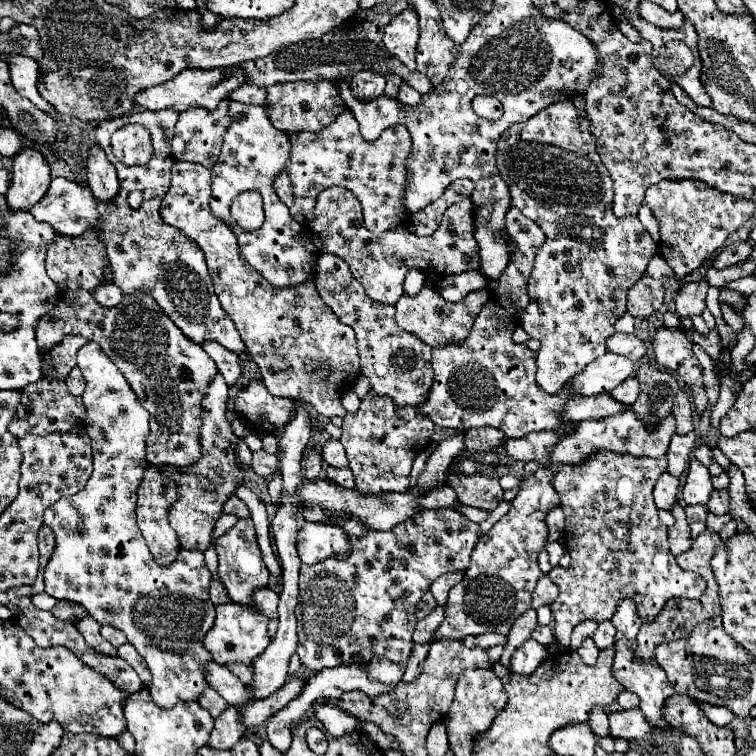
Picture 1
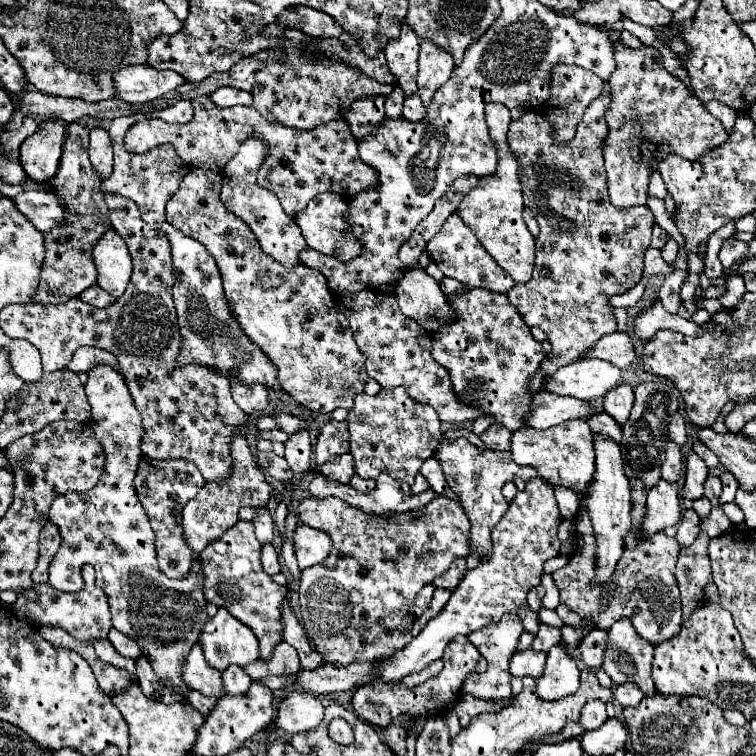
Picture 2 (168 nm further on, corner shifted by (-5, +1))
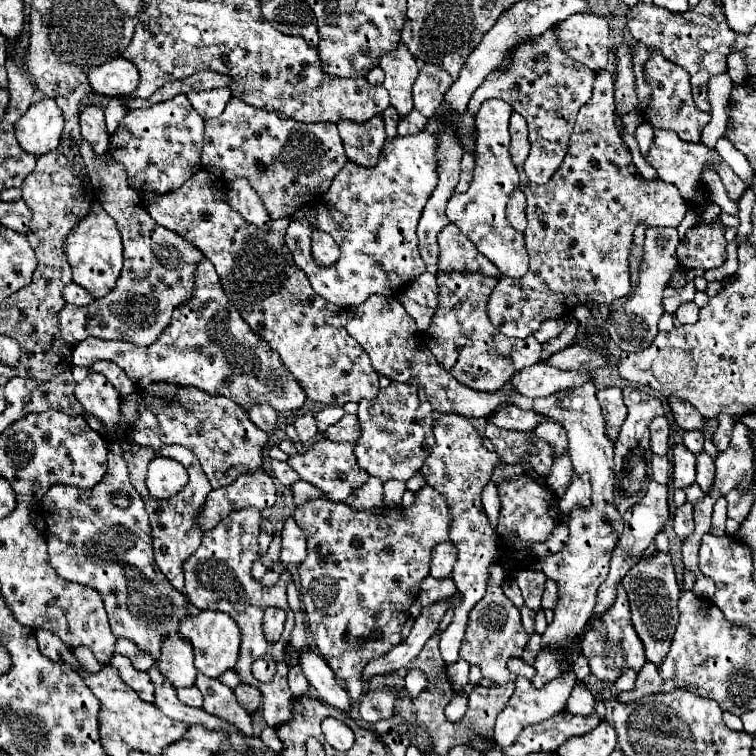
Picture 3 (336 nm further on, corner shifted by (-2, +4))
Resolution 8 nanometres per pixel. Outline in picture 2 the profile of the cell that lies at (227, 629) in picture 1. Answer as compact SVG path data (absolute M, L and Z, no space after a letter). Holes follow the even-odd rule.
M223 607L215 617L207 619L199 643L207 663L219 671L229 665L247 665L259 659L259 643L253 631L239 619L233 619Z

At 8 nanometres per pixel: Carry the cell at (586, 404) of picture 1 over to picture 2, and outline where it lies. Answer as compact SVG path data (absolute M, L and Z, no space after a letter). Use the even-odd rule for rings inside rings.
M539 391L533 397L531 413L527 415L527 425L533 429L549 429L563 421L571 419L589 419L597 413L593 403L585 403L581 399L553 395L549 391Z

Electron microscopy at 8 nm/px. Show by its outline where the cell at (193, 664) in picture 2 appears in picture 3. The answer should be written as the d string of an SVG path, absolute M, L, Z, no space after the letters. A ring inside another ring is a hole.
M178 634L170 636L170 640L162 640L162 656L158 658L158 670L174 688L194 686L196 668L194 668L194 654L192 646L182 640Z

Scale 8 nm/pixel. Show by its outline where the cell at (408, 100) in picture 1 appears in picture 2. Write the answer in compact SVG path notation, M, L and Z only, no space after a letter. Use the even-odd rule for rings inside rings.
M407 95L403 103L403 117L409 121L421 121L425 117L425 107L417 95Z

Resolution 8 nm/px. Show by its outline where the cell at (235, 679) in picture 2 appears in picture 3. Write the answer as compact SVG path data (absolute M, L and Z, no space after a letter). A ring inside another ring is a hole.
M202 674L196 676L196 686L204 696L202 708L206 712L234 724L244 736L254 736L250 714L244 708L240 708L232 688L224 686L216 678L208 678L208 676L202 676Z

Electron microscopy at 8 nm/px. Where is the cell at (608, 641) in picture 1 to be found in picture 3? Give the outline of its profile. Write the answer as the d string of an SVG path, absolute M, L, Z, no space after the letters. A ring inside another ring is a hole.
M580 654L580 658L576 660L574 664L574 674L576 674L576 682L582 682L588 674L590 674L590 666L588 666L588 660Z

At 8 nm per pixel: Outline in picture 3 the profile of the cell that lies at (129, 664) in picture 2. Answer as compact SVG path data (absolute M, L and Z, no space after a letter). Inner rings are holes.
M116 654L116 656L110 660L110 664L118 668L120 678L122 678L122 682L124 682L128 688L132 688L142 700L154 704L154 686L150 684L150 676L148 676L146 672L134 670L132 664L130 664L130 660L126 660L126 656L122 656L122 654Z

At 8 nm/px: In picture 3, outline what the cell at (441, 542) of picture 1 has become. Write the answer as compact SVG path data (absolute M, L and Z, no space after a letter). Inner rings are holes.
M422 486L414 496L410 508L384 506L356 512L346 504L332 504L326 498L316 498L294 510L294 520L302 532L306 532L308 540L308 556L298 566L308 634L332 672L346 682L346 690L354 702L366 692L362 668L370 660L384 656L394 644L400 644L400 630L408 620L408 610L416 600L420 582L430 574L430 552L436 544L448 540L450 512L446 498L430 486Z

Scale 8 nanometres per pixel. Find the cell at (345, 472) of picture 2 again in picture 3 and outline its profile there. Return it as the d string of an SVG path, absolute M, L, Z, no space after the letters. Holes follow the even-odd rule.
M322 438L316 444L312 444L304 454L290 456L288 464L300 474L302 480L320 488L324 498L328 498L330 502L346 502L350 492L354 488L360 488L370 478L368 472L362 472L362 468L358 468L358 462L354 460L352 442L332 442L332 440Z

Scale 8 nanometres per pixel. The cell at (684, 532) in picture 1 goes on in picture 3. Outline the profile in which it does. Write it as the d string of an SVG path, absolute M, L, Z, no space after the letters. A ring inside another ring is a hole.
M686 502L684 506L680 506L674 514L674 530L678 534L678 538L688 536L694 530L694 520L692 520L692 504Z

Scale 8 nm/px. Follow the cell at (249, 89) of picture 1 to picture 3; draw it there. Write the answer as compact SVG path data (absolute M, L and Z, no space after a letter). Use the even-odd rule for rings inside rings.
M218 88L218 90L204 90L204 92L190 92L188 94L188 100L190 104L194 106L194 110L204 118L204 120L210 120L210 118L216 118L226 102L232 98L232 92L228 88Z

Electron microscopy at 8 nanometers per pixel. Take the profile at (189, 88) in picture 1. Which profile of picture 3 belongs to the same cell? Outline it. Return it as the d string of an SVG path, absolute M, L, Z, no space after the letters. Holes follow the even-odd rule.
M118 58L92 68L88 74L88 84L92 84L94 92L106 96L122 96L136 90L138 78L138 68L126 58Z

